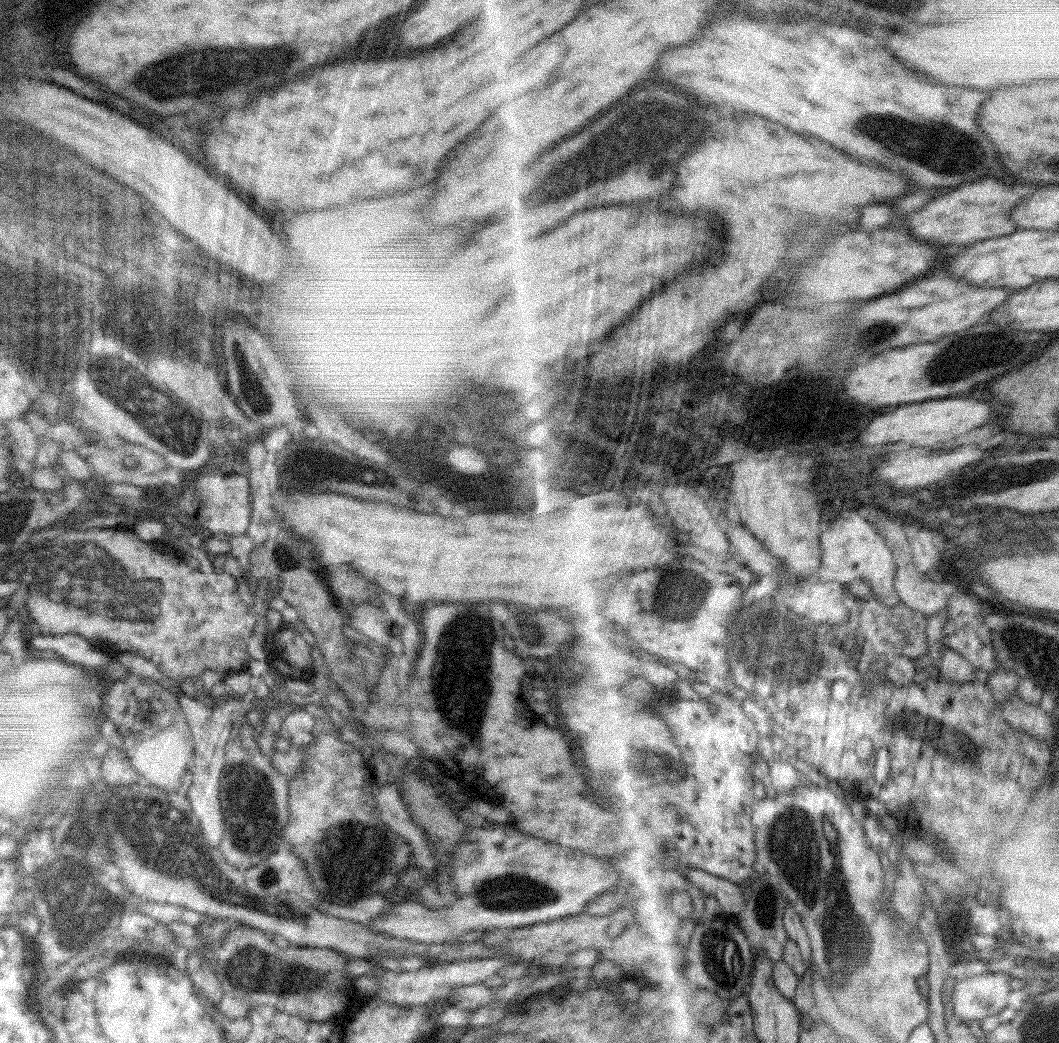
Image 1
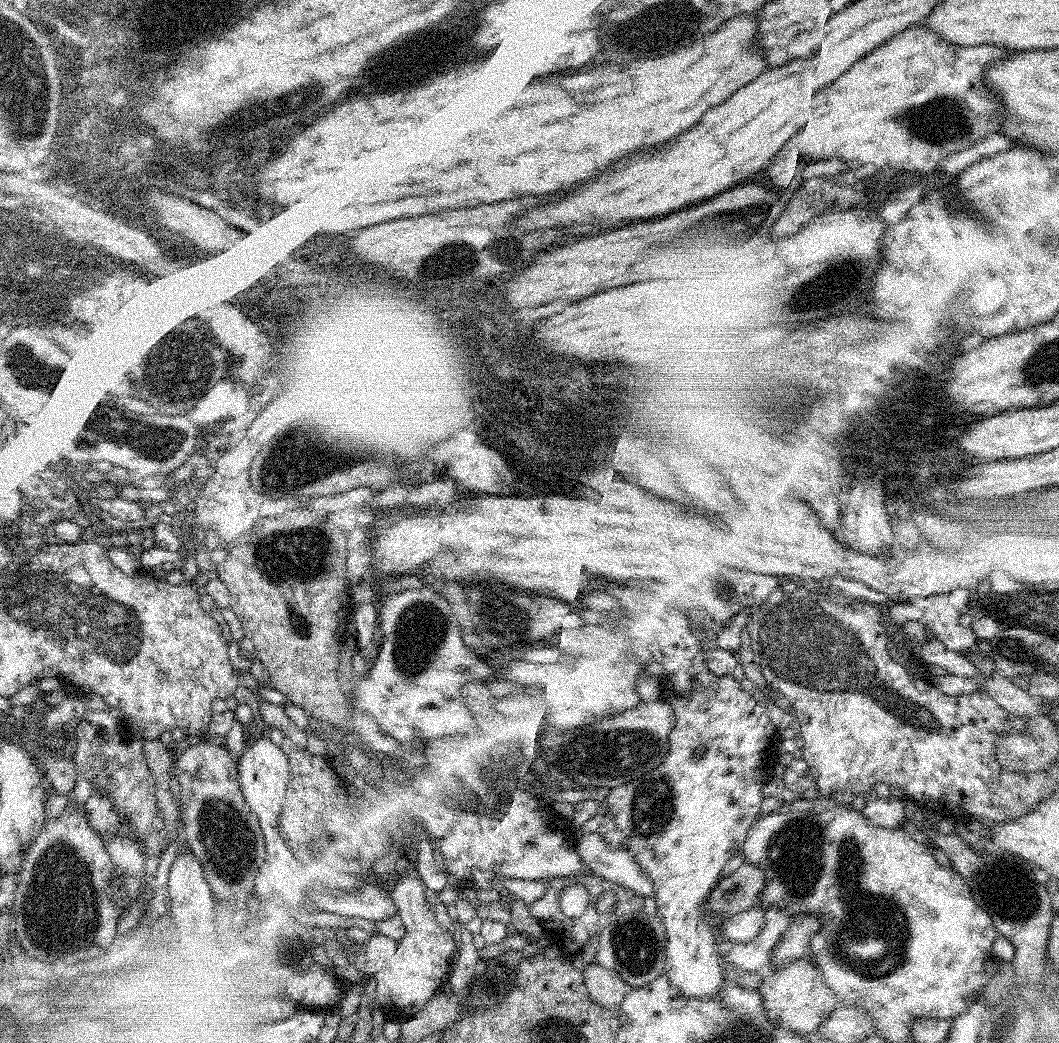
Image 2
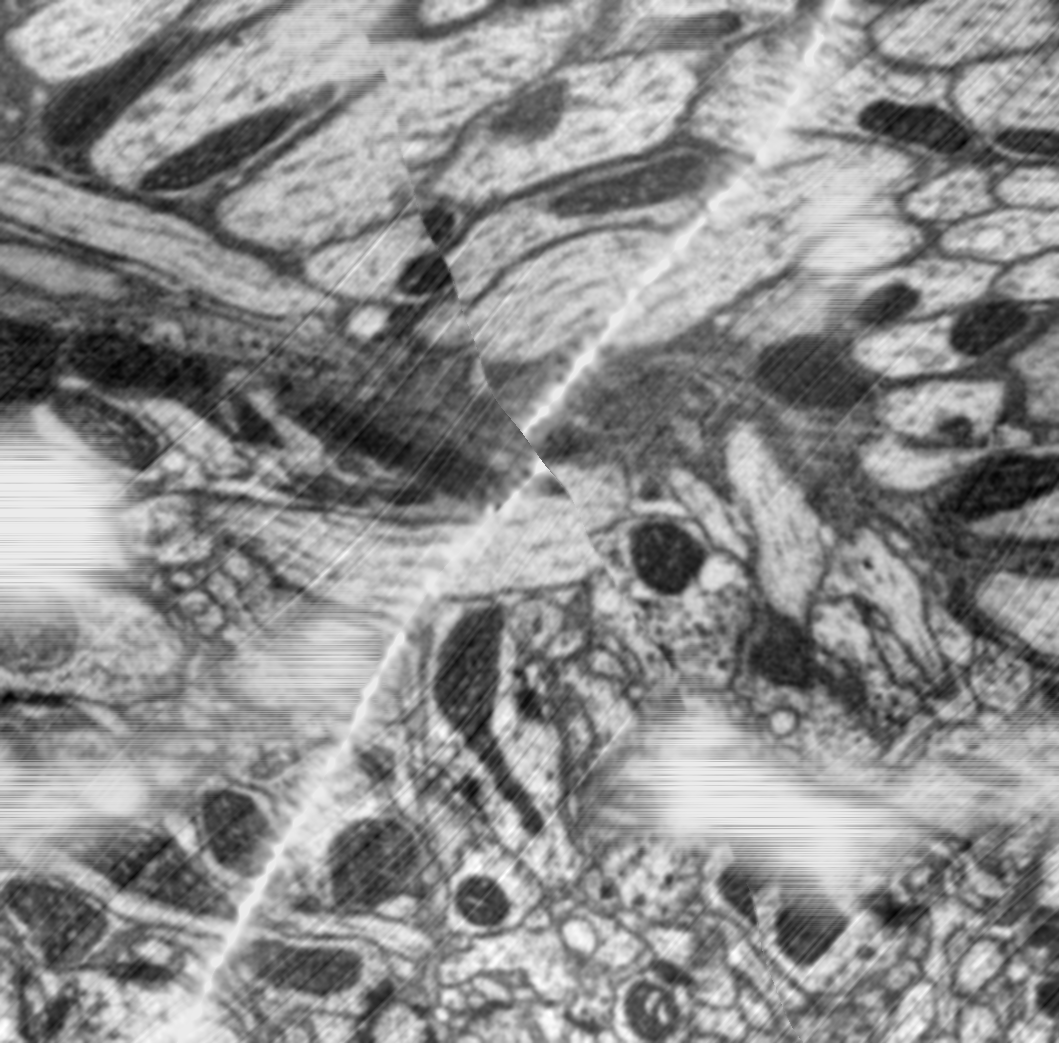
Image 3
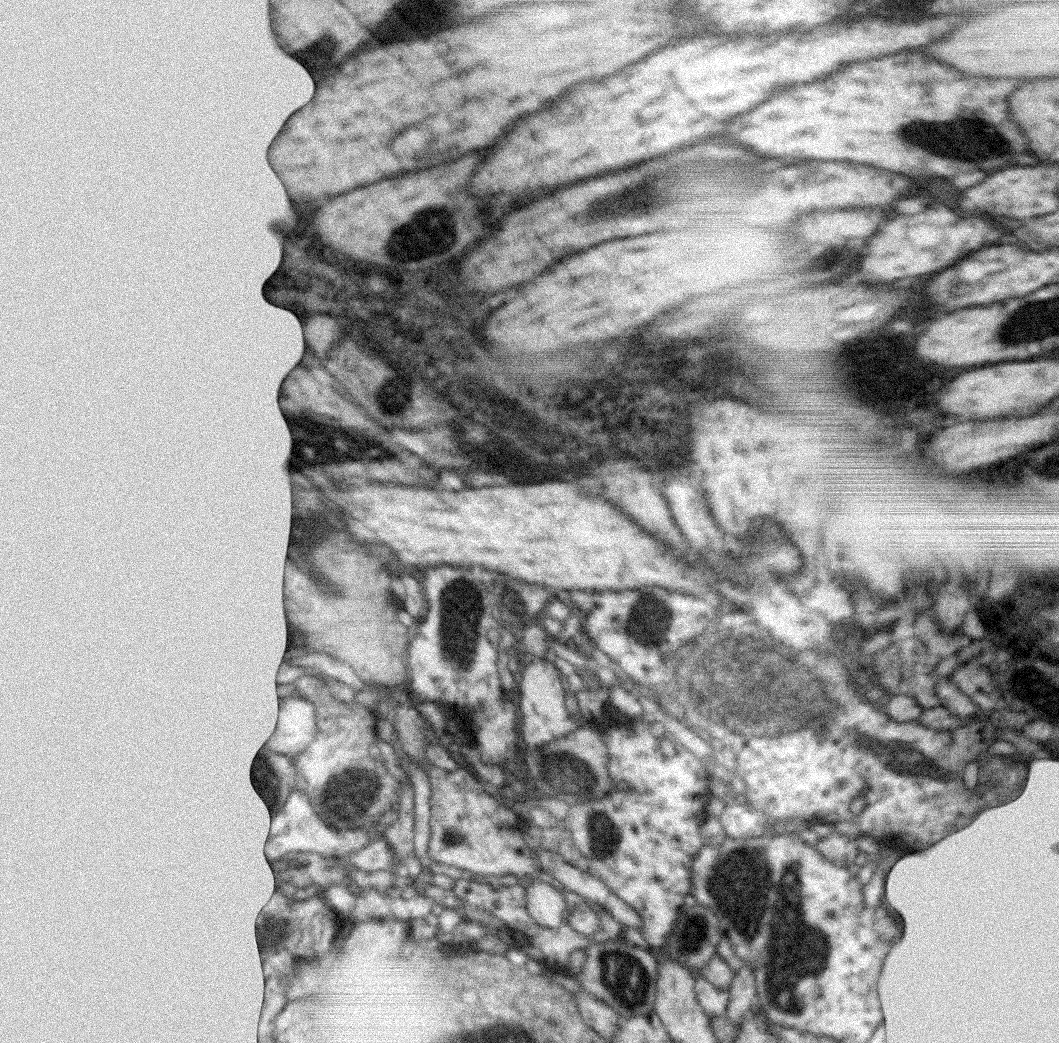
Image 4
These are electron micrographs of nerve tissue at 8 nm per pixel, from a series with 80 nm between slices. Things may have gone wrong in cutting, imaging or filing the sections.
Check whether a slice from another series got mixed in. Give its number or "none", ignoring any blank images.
none

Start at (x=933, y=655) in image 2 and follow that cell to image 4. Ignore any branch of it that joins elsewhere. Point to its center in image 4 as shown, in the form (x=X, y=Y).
(x=960, y=706)

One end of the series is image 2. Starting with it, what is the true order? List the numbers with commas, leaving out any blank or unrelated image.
2, 4, 1, 3

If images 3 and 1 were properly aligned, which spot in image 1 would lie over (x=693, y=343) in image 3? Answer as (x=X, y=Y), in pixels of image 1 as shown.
(x=679, y=398)

